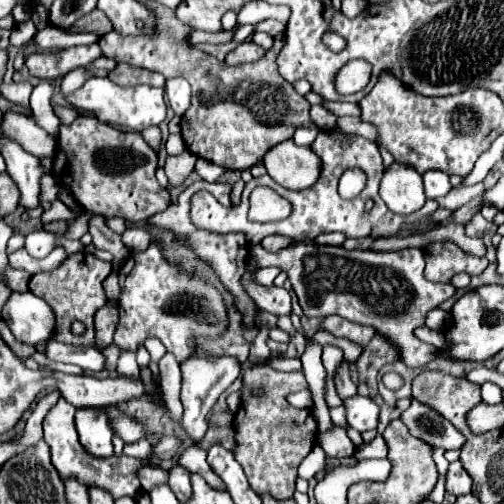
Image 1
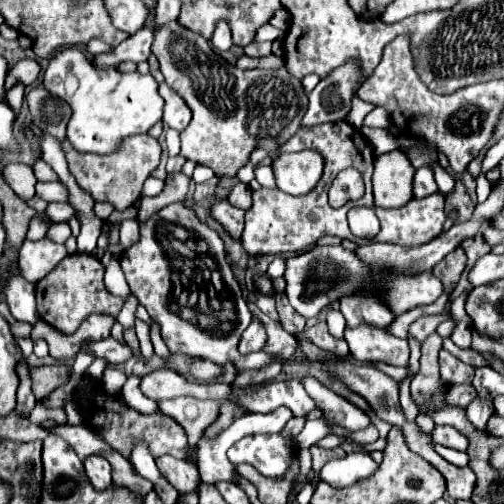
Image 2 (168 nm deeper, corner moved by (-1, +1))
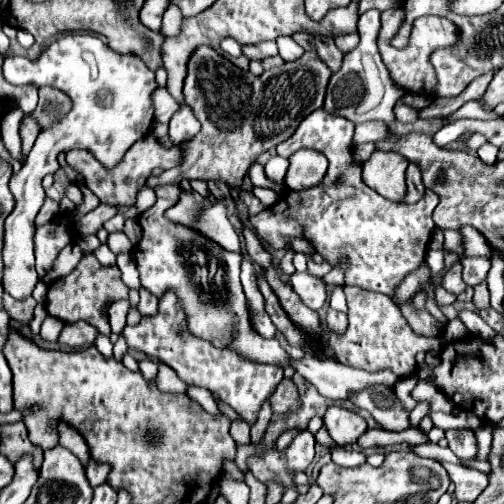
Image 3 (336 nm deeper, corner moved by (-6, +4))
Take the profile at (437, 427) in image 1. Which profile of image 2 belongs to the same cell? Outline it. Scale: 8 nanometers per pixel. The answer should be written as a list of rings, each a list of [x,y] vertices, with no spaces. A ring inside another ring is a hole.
[[[435,425],[435,429],[431,431],[431,439],[439,445],[445,445],[445,447],[451,447],[451,449],[457,449],[457,451],[467,449],[467,437],[461,435],[451,425]]]

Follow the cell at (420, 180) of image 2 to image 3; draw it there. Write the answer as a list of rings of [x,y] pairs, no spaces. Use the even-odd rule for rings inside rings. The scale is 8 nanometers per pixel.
[[[410,164],[406,170],[406,196],[404,202],[408,204],[414,203],[414,200],[420,200],[420,196],[426,192],[422,180],[420,180],[420,168],[416,168],[416,164]]]

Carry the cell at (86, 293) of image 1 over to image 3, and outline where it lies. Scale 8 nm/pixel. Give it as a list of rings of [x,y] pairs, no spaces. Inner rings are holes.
[[[86,254],[86,256],[82,256],[78,266],[66,278],[56,280],[50,286],[48,296],[46,296],[46,310],[48,310],[48,314],[52,314],[64,322],[86,320],[92,326],[96,326],[98,332],[108,336],[110,324],[108,324],[108,318],[104,316],[102,308],[104,308],[106,300],[116,302],[122,298],[128,298],[128,286],[122,282],[118,266],[102,266],[94,254]]]

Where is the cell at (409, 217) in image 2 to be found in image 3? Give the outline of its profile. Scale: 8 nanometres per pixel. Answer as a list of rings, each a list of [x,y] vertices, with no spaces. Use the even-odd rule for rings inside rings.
[[[324,108],[310,112],[276,151],[287,159],[301,148],[322,152],[330,162],[326,180],[316,188],[282,196],[280,204],[250,216],[250,222],[274,248],[288,248],[288,238],[302,236],[314,244],[316,252],[320,252],[330,266],[336,266],[342,258],[352,260],[354,268],[346,268],[344,274],[346,286],[360,286],[364,290],[394,296],[400,282],[426,260],[428,242],[436,228],[432,212],[440,200],[436,192],[426,190],[414,204],[390,202],[368,188],[362,182],[362,168],[352,160],[352,134],[354,124],[350,120],[328,114]]]

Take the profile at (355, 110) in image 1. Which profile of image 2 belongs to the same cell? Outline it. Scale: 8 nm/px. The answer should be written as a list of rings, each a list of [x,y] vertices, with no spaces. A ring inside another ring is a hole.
[[[381,107],[373,109],[373,111],[365,117],[365,121],[363,121],[363,123],[365,123],[367,127],[383,127],[383,129],[387,129],[387,125],[391,125],[387,111],[383,111]]]

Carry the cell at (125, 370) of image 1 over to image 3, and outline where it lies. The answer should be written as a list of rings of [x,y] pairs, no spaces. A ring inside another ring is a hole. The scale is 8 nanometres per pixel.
[[[118,300],[110,306],[110,328],[124,328],[126,326],[126,314],[130,308],[130,300]]]

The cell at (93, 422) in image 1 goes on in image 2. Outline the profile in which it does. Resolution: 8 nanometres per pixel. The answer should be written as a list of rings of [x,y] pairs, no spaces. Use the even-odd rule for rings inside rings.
[[[89,455],[83,463],[85,463],[85,473],[87,473],[89,481],[93,483],[93,487],[103,489],[111,483],[111,465],[105,457]]]

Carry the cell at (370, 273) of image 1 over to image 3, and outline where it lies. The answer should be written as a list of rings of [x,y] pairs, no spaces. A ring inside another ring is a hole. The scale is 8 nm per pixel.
[[[296,272],[296,274],[292,274],[290,284],[296,290],[296,294],[300,296],[300,300],[310,310],[318,312],[326,304],[328,292],[326,292],[326,284],[322,282],[322,278],[312,276],[310,272]]]

